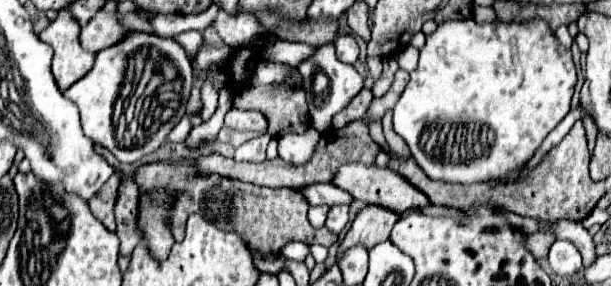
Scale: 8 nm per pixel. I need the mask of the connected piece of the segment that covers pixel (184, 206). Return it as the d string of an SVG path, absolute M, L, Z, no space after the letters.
M151 163L147 167L139 167L133 177L141 189L157 189L157 187L173 187L177 189L177 201L171 211L171 229L175 241L183 241L185 237L185 221L191 213L199 213L205 221L213 223L217 229L235 231L249 249L259 253L279 255L281 249L291 241L303 241L307 245L319 243L331 247L337 243L337 235L327 227L313 227L307 219L309 203L295 189L271 189L259 187L253 183L245 183L239 179L229 179L221 175L203 175L191 177L191 169L187 165L169 165L169 163Z

